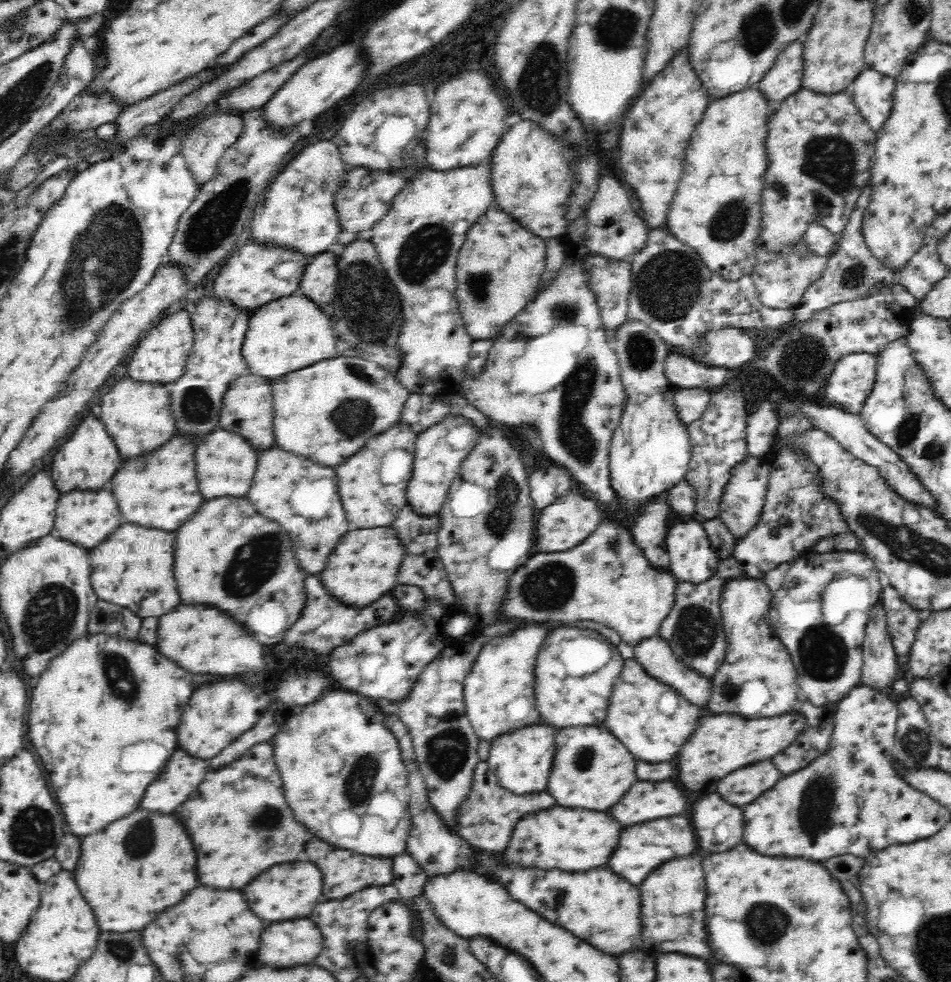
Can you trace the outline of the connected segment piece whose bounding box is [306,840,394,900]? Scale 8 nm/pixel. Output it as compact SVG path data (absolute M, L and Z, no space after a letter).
M310 840L306 844L306 854L308 854L308 860L314 860L314 864L318 864L318 868L322 868L326 900L330 900L330 898L343 899L345 896L353 895L365 888L390 885L393 882L392 858L360 855L350 849L330 846L322 840Z

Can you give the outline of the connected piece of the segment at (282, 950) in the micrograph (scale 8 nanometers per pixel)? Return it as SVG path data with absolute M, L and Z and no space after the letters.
M308 918L270 924L258 948L262 962L268 966L310 964L318 952L322 952L322 934Z

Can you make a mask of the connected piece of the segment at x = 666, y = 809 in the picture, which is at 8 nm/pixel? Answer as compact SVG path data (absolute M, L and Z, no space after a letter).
M638 782L622 796L622 804L616 804L610 812L622 824L640 824L656 818L684 814L688 800L684 790L674 782Z

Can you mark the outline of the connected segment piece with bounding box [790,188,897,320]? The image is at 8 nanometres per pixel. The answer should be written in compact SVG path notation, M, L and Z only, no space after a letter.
M862 188L861 192L855 209L848 218L848 224L841 232L841 238L831 256L828 257L822 274L804 290L798 304L790 308L796 320L808 320L814 312L830 305L864 299L866 295L873 295L874 291L888 290L897 282L896 270L875 257L864 240L862 227L864 227L865 212L869 208L873 194L870 188Z

